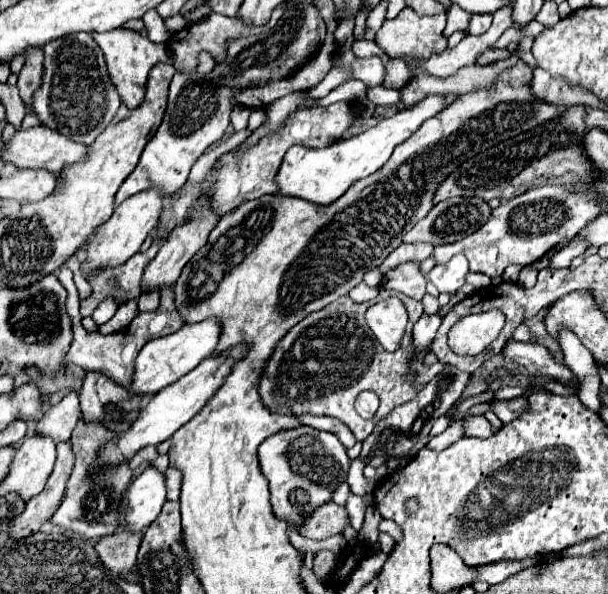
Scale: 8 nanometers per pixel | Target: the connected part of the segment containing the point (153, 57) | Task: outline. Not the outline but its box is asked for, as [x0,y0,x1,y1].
[92,27,170,107]

